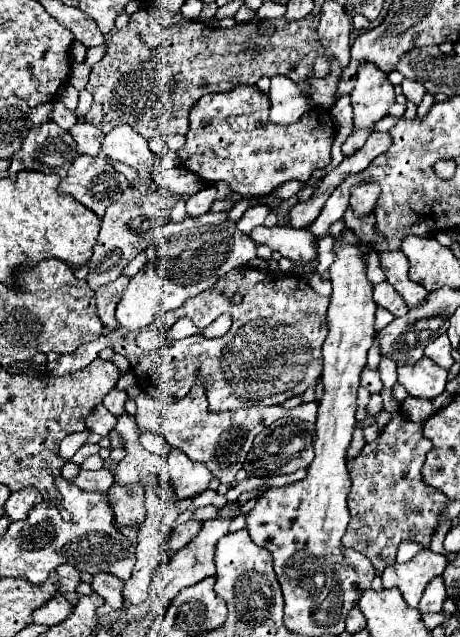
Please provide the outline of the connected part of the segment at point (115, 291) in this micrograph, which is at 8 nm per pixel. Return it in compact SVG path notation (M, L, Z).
M119 276L115 282L105 284L97 290L97 316L101 320L101 324L109 330L117 330L119 322L115 320L115 306L121 300L123 290L127 288L129 278Z

